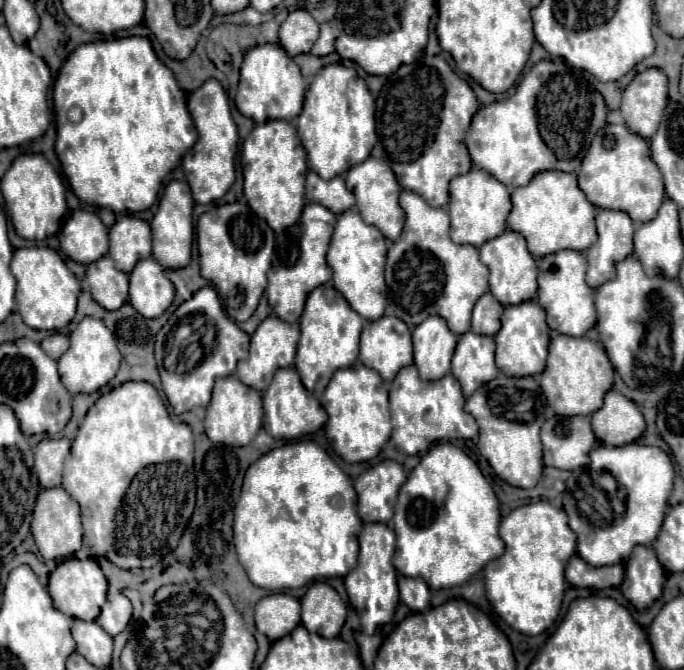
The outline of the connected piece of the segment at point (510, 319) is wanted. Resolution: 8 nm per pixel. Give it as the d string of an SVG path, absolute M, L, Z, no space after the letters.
M523 302L519 306L507 306L501 316L501 330L495 336L497 352L495 362L501 372L513 378L535 376L545 370L547 346L549 346L549 326L545 322L545 310L535 302Z

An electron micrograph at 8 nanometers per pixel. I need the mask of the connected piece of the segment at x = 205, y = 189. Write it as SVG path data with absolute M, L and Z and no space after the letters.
M207 80L199 90L195 90L187 100L189 112L193 116L199 140L193 146L191 154L183 156L183 172L191 186L193 198L199 204L209 204L219 200L235 182L235 152L237 152L237 126L231 118L229 100L225 90L217 80Z

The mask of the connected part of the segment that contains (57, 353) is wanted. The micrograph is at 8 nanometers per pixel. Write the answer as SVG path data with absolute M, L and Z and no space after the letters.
M61 332L51 334L51 336L47 336L47 338L41 342L41 348L43 348L53 360L59 360L59 358L67 352L67 348L69 348L69 338L67 338L65 334L61 334Z

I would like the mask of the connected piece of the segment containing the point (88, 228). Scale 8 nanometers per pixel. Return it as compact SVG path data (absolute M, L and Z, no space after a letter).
M75 210L69 214L59 238L63 254L85 266L105 256L109 246L107 226L97 214L85 210Z

